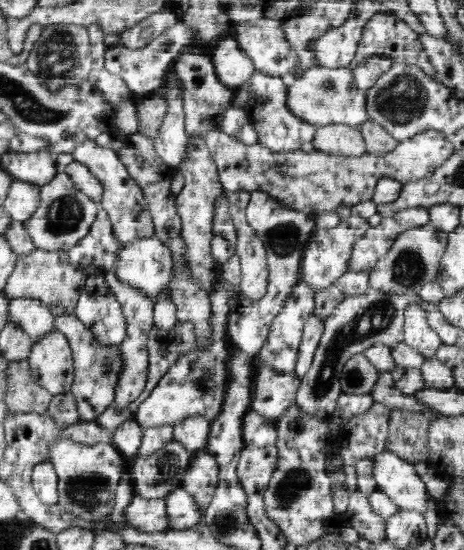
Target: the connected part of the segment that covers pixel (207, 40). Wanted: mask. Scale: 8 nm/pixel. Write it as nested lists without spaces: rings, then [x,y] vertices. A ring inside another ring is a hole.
[[[181,19],[175,21],[171,26],[163,29],[155,38],[138,47],[129,47],[129,45],[111,42],[106,49],[105,67],[113,74],[120,76],[129,85],[138,97],[155,95],[164,76],[175,65],[177,58],[185,52],[194,50],[201,56],[212,57],[221,44],[221,40],[232,36],[232,24],[227,19],[220,26],[220,31],[210,37],[201,37],[201,29],[197,25],[191,25]]]

